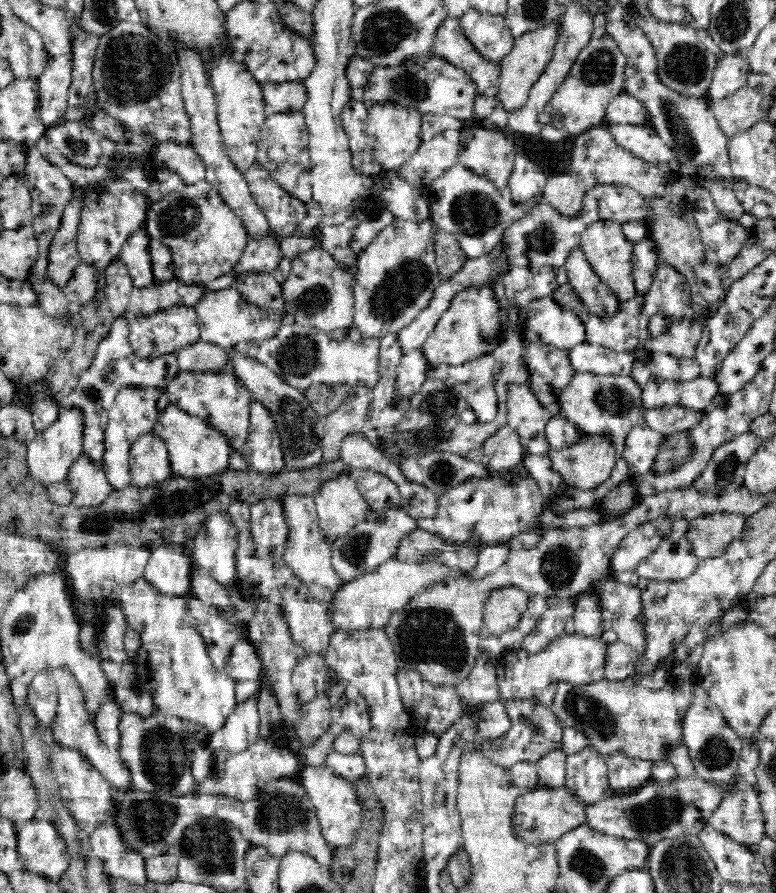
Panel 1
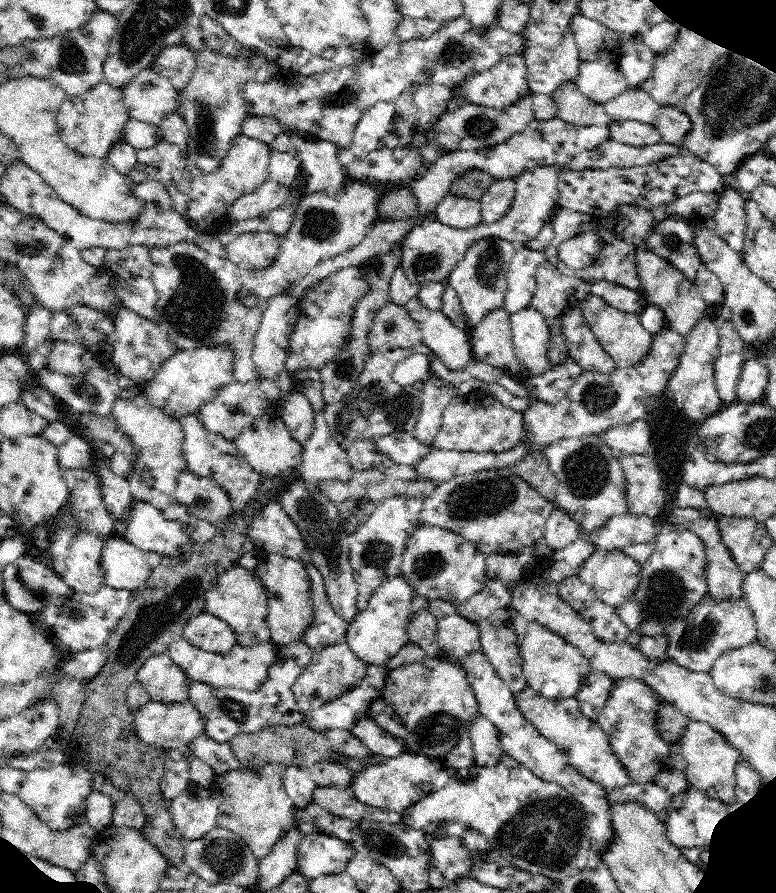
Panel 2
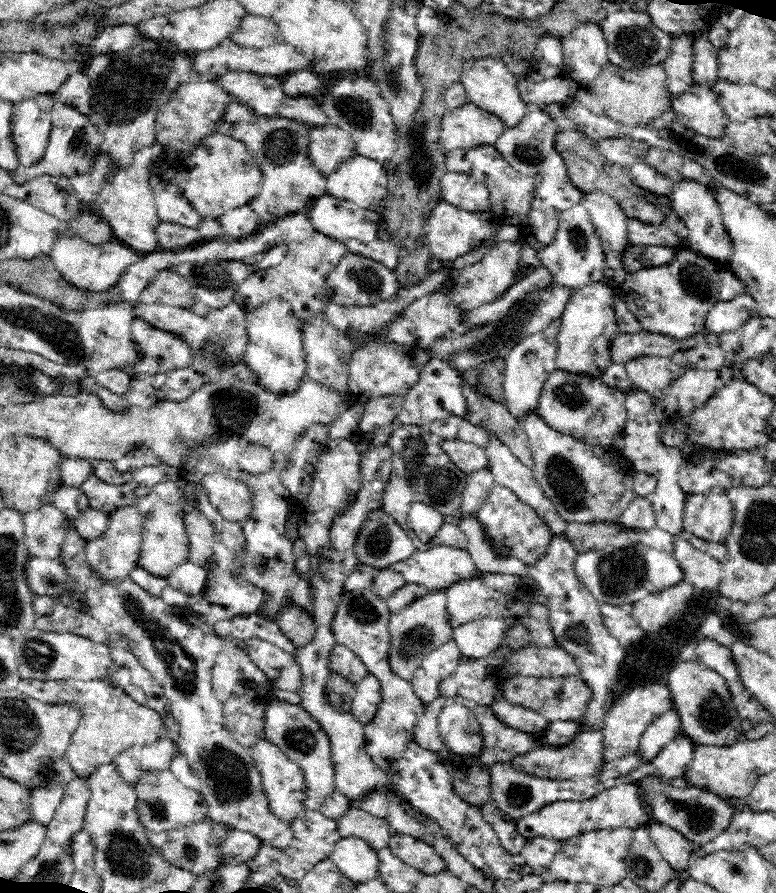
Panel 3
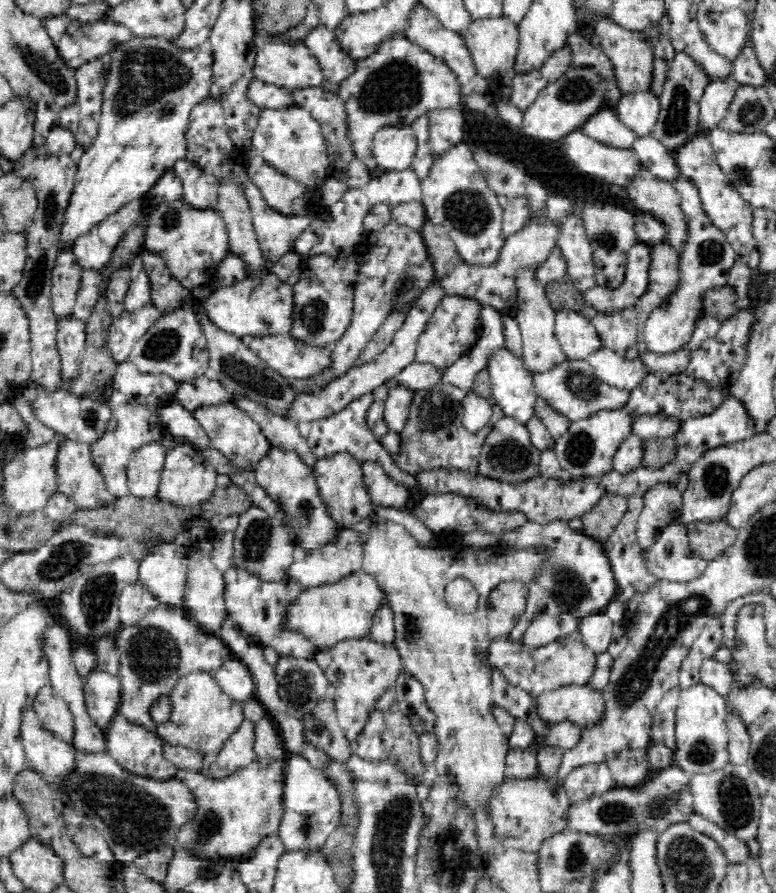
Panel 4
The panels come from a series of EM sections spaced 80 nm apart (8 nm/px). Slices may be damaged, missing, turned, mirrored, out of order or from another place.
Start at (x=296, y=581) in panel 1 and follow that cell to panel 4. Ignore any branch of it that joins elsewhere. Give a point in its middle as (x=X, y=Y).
(x=257, y=609)

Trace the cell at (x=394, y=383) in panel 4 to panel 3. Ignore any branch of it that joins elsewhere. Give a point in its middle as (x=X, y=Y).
(x=478, y=485)

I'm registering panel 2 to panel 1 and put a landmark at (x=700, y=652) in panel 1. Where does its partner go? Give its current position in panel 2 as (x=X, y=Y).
(x=312, y=59)

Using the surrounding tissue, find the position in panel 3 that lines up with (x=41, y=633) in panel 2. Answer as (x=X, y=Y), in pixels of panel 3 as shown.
(x=347, y=75)

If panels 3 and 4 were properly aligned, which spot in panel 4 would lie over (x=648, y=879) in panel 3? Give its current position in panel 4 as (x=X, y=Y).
(x=759, y=104)

